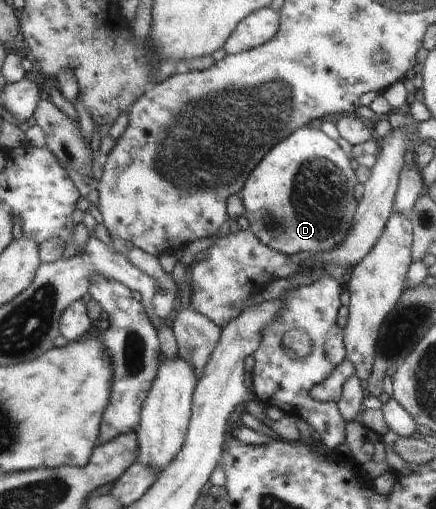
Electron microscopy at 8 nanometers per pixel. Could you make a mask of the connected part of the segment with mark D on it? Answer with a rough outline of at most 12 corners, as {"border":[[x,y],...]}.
{"border":[[305,125],[239,197],[250,231],[288,257],[353,230],[355,170]]}

